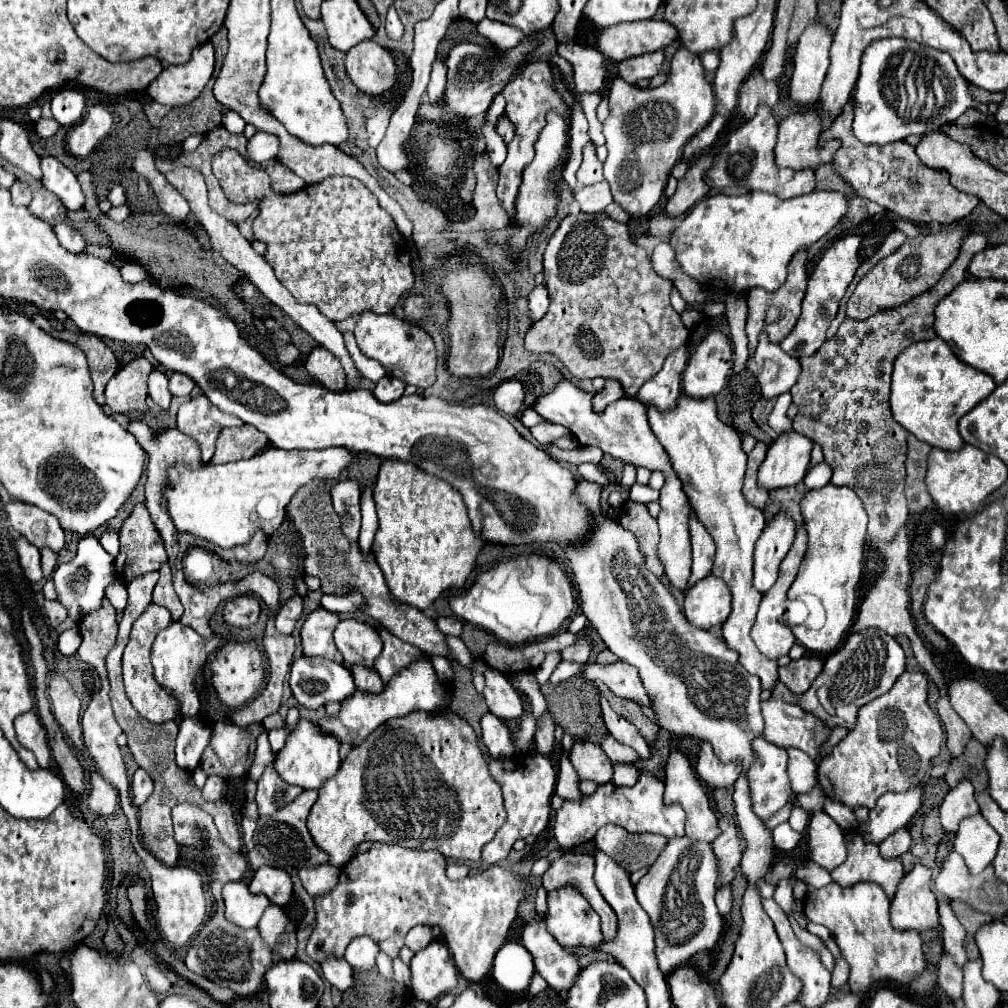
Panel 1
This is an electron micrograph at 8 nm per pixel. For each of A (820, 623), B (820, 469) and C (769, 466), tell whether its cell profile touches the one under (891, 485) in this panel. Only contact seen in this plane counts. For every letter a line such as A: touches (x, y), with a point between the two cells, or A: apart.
A: touches (862, 504)
B: touches (831, 469)
C: touches (805, 435)

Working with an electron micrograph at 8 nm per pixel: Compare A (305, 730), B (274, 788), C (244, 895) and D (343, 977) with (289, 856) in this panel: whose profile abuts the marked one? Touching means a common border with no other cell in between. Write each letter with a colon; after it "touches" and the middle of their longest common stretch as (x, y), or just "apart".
A: touches (311, 789)
B: touches (283, 806)
C: apart
D: apart

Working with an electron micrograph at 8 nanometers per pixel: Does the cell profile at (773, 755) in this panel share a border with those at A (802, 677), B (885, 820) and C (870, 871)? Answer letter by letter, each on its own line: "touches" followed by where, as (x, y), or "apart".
A: apart
B: apart
C: apart

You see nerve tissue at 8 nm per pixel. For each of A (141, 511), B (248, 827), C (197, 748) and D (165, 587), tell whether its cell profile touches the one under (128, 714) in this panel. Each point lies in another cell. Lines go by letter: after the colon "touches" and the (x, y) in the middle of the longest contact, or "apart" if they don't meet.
A: touches (142, 574)
B: touches (240, 836)
C: touches (174, 751)
D: touches (154, 587)

